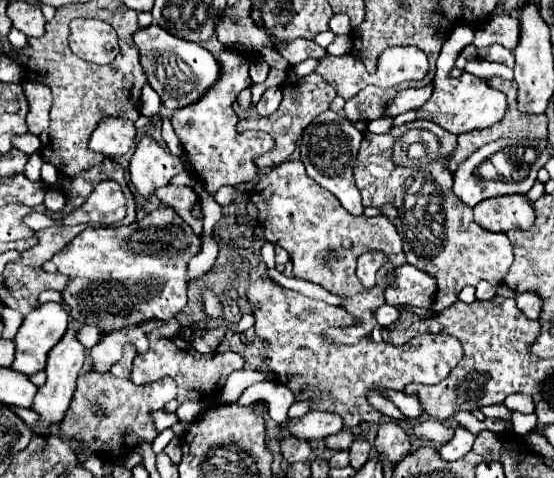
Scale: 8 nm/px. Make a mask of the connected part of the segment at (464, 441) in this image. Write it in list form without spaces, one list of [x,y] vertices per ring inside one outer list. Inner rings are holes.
[[[456,425],[454,437],[452,441],[448,441],[448,445],[440,447],[440,457],[448,459],[448,461],[456,461],[460,457],[464,457],[474,445],[474,433],[468,431],[464,425]]]

